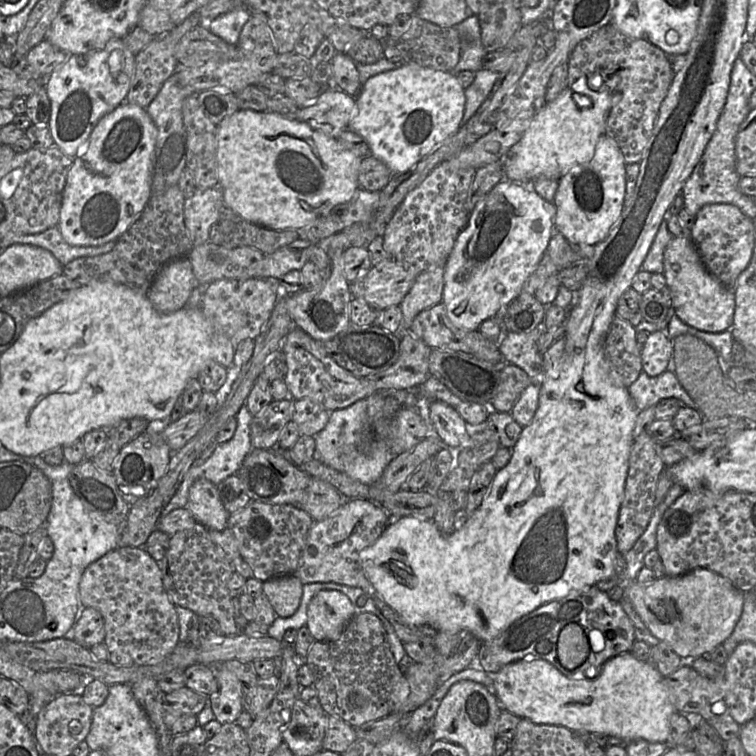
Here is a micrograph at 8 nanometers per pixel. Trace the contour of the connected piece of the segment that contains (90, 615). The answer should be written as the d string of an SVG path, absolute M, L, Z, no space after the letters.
M93 608L81 609L70 635L80 646L90 649L102 643L105 637L104 621L101 614Z

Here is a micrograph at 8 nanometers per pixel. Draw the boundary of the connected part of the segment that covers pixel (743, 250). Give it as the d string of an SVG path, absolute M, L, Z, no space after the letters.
M706 204L695 215L689 236L708 272L724 286L734 289L738 276L749 264L753 253L753 220L733 204Z

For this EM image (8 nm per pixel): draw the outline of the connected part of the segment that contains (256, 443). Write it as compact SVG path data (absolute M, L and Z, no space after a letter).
M293 400L272 401L253 416L251 444L253 449L275 448L285 426L293 418Z

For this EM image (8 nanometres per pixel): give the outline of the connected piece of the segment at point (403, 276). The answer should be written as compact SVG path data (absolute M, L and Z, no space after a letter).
M389 259L372 268L350 283L353 298L365 301L377 311L399 306L411 289L416 277L402 264Z

